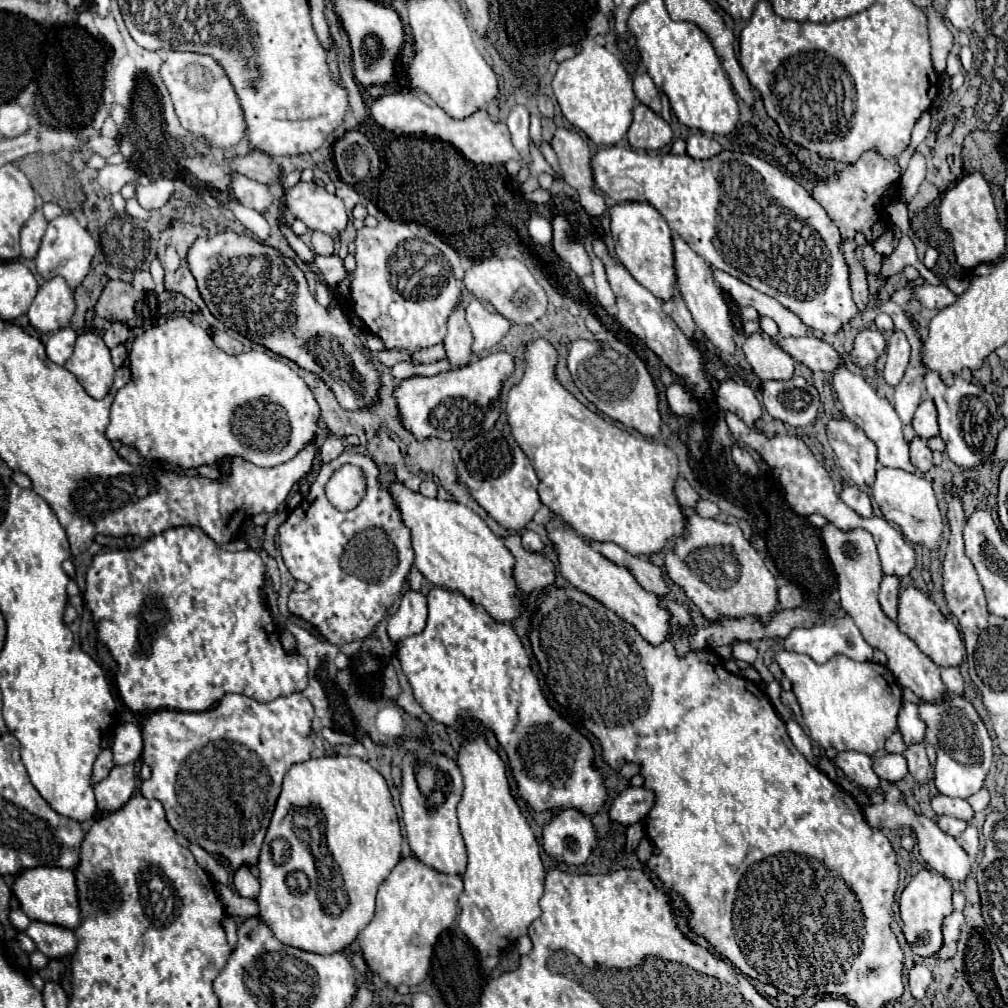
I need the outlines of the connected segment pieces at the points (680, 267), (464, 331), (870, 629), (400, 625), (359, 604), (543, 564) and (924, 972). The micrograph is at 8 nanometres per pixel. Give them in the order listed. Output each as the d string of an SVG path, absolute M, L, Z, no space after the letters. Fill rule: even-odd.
M674 234L672 238L674 242L674 270L676 270L676 282L678 282L678 290L684 296L684 302L696 322L696 326L706 334L708 340L712 340L714 346L718 346L722 352L732 354L734 352L734 328L730 322L730 314L728 314L728 306L722 298L722 290L718 288L714 276L712 276L712 266L698 256L688 242L684 242L684 238L680 238L678 234Z
M464 292L456 310L448 318L448 334L444 338L446 356L452 366L466 366L472 358L472 332L464 318L464 306L470 302L472 294Z
M826 522L826 526L822 528L822 540L838 576L838 594L844 612L848 612L854 618L862 636L888 656L886 666L888 670L892 670L900 686L910 688L916 696L924 700L940 700L946 694L946 688L940 680L940 668L924 652L920 652L918 646L906 634L898 630L896 622L892 622L878 604L878 586L884 574L872 534L868 534L868 530L864 528L844 532L832 526L832 522Z
M412 588L406 590L398 612L388 622L390 638L398 642L410 634L422 632L426 626L426 614L428 614L426 596L420 590L412 590Z
M344 452L340 458L332 460L330 464L322 464L322 470L320 470L316 482L310 486L310 494L306 496L306 506L302 508L302 504L300 504L288 516L288 520L280 526L278 534L280 534L280 554L282 554L282 560L288 568L288 572L296 580L302 580L310 586L308 592L292 592L290 598L288 598L288 608L294 616L300 616L306 622L310 622L312 626L316 626L318 632L330 644L346 644L346 642L368 638L374 632L374 628L378 626L378 622L384 620L388 608L396 602L396 598L400 598L402 586L404 586L406 576L408 576L408 572L412 568L412 562L414 562L410 532L402 524L398 508L392 502L392 496L388 494L388 490L378 486L378 468L376 468L376 464L364 454ZM344 464L356 464L364 472L366 492L364 492L364 498L360 500L360 504L356 508L378 506L378 516L376 516L374 524L316 524L314 522L314 508L334 508L332 504L328 504L328 498L324 494L324 486L330 480L330 476L338 468L342 468Z
M508 534L502 538L502 542L504 546L508 546L510 554L516 560L516 566L512 568L512 576L522 592L530 594L554 582L554 564L542 554L532 554L530 550L524 550L518 534Z
M914 962L912 968L908 970L908 980L910 980L910 992L912 992L912 996L916 1000L922 1000L924 994L926 994L928 984L932 982L932 974L930 974L930 970L924 964Z

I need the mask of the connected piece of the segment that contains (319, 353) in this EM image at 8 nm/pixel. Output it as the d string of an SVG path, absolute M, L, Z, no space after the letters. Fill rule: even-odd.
M224 230L214 236L196 238L186 254L186 262L198 284L200 296L204 298L208 310L216 320L226 324L230 330L246 336L248 340L272 350L274 354L296 362L302 370L324 378L324 382L332 386L332 392L336 394L336 400L340 406L344 406L344 410L362 410L364 406L372 408L378 404L380 372L374 360L370 360L364 346L358 342L358 332L354 330L344 308L336 300L328 308L324 308L316 300L316 296L308 288L304 272L294 264L294 260L290 260L276 248L254 240L248 234Z

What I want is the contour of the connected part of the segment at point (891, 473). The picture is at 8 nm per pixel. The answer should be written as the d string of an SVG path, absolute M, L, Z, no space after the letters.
M880 466L876 472L876 482L872 484L872 496L878 502L884 518L892 524L896 522L908 540L924 544L930 550L938 548L940 534L942 534L942 516L938 510L932 484L924 476L910 474L906 470Z

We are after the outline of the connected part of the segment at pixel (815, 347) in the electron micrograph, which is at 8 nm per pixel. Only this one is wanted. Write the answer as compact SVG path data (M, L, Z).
M814 336L778 338L776 342L796 362L808 366L812 372L832 372L836 370L836 362L846 362L846 356L842 356L832 344Z

